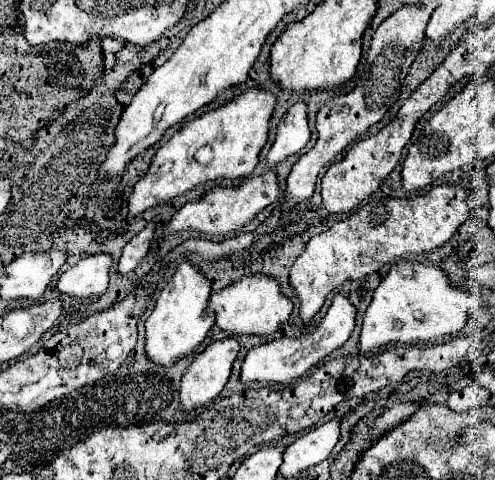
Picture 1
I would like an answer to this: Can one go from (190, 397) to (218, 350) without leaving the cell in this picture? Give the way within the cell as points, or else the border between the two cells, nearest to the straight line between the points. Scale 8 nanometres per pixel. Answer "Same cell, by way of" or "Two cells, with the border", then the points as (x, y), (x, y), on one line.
Same cell, by way of (213, 386)

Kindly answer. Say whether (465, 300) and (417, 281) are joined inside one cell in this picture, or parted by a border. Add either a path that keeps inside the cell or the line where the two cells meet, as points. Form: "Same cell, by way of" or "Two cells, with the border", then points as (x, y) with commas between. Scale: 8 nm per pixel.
Same cell, by way of (440, 291)

